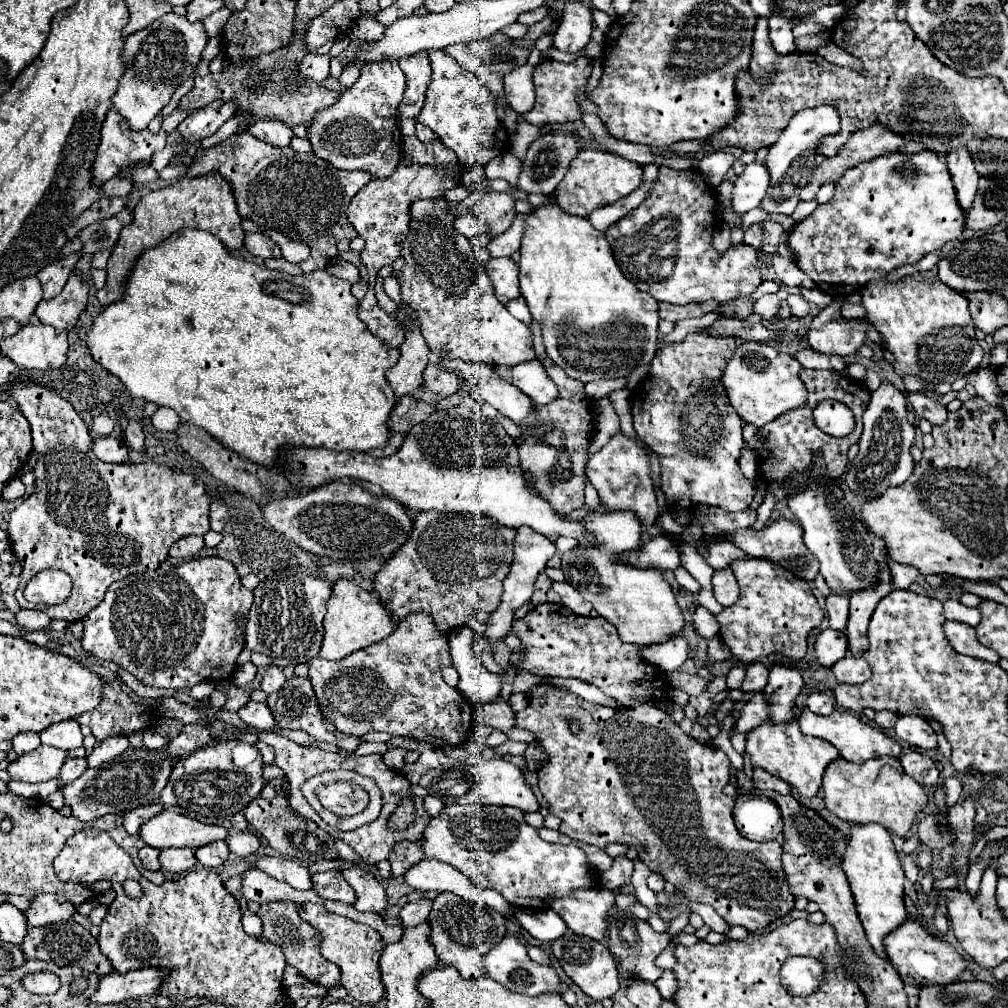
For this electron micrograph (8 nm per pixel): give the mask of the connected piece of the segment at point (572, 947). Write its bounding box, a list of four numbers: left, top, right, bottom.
[552,938,620,1002]

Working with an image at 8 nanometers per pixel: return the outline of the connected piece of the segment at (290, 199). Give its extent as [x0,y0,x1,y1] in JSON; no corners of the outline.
[188,132,372,276]

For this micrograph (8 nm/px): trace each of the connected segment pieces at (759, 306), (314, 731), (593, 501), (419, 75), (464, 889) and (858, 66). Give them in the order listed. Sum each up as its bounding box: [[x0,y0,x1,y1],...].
[[754,294,780,320],[266,678,362,752],[584,477,600,509],[398,52,432,118],[404,860,514,912],[818,42,862,72]]

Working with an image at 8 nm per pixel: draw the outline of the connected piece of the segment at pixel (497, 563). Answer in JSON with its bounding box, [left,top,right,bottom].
[374,512,516,634]

